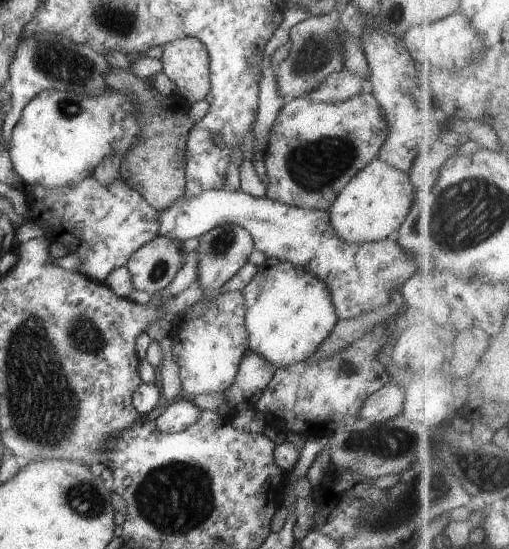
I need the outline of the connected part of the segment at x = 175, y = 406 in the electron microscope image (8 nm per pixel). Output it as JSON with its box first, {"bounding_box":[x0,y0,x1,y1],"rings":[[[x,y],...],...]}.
{"bounding_box":[156,396,202,434],"rings":[[[181,396],[156,418],[157,430],[170,434],[182,432],[200,418],[202,411],[192,398]]]}

